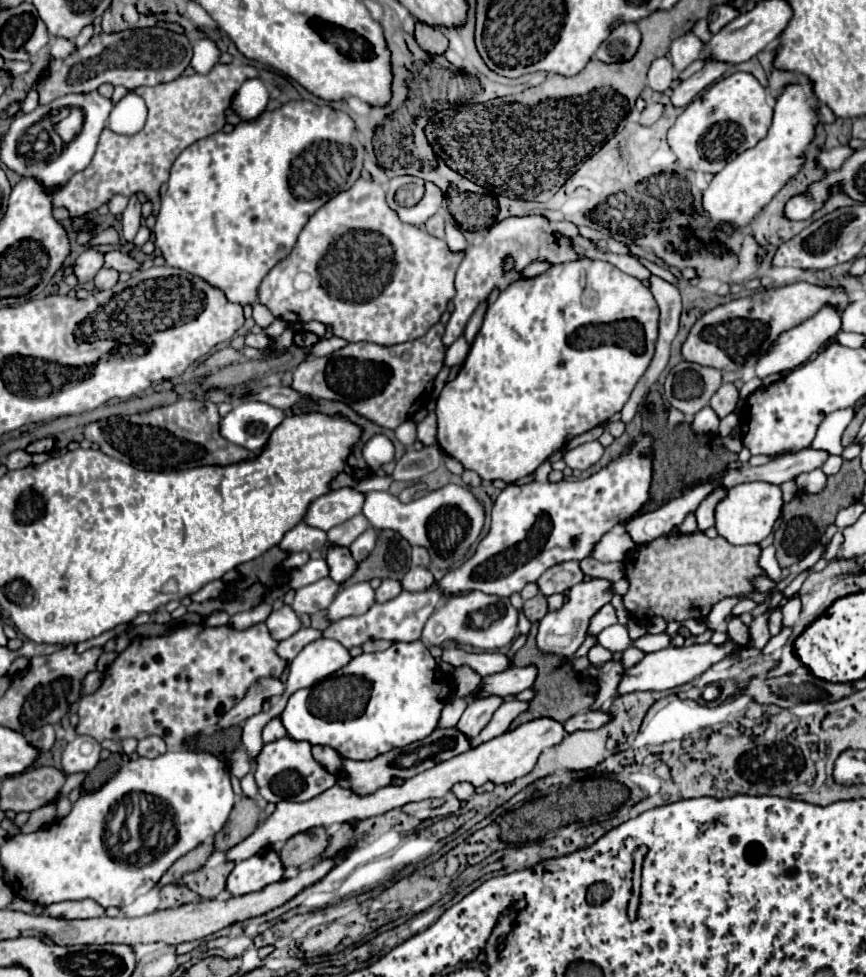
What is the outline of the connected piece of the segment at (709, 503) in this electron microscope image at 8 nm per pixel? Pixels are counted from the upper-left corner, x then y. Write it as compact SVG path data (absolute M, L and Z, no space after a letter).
M714 490L714 494L710 494L710 498L706 498L706 502L702 502L702 506L698 506L696 520L698 520L700 532L714 526L714 506L718 504L718 498L722 498L722 494L726 494L726 490Z

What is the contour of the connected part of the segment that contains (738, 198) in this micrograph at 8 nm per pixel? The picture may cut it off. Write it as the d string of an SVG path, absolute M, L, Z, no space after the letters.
M812 82L786 84L782 94L774 104L774 118L768 134L746 152L738 154L732 162L724 166L722 172L714 176L710 186L704 190L702 206L712 214L716 224L738 224L746 226L778 192L780 188L794 178L804 166L804 152L816 136L816 124L820 122L818 98L812 92Z

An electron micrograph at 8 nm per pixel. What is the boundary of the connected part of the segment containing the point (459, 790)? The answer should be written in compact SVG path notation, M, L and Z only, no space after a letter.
M458 782L458 784L452 788L452 792L454 792L454 796L456 796L458 800L468 800L468 798L476 792L476 788L474 788L470 782Z

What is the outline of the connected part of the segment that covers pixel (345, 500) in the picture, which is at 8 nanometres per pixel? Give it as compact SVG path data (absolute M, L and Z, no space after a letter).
M356 488L332 490L330 494L324 494L310 504L304 522L320 530L330 530L360 514L364 498L366 494L358 492Z

